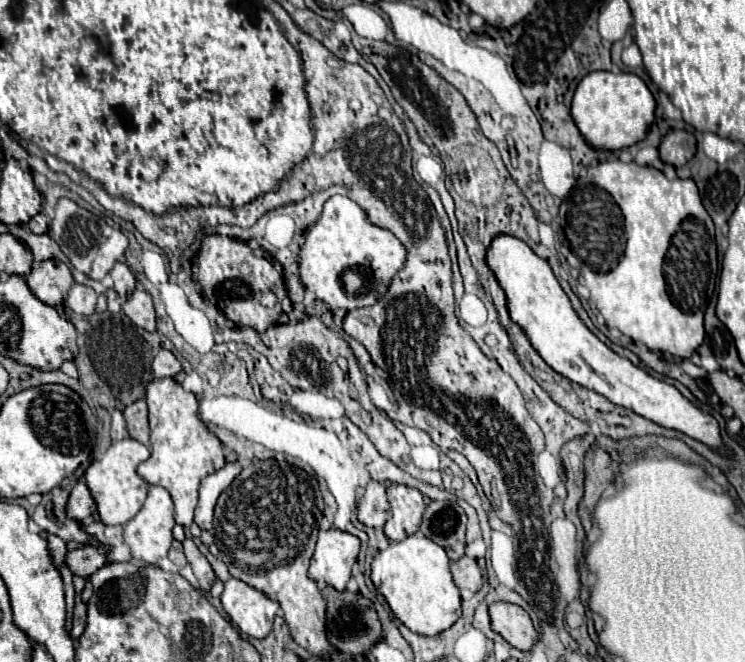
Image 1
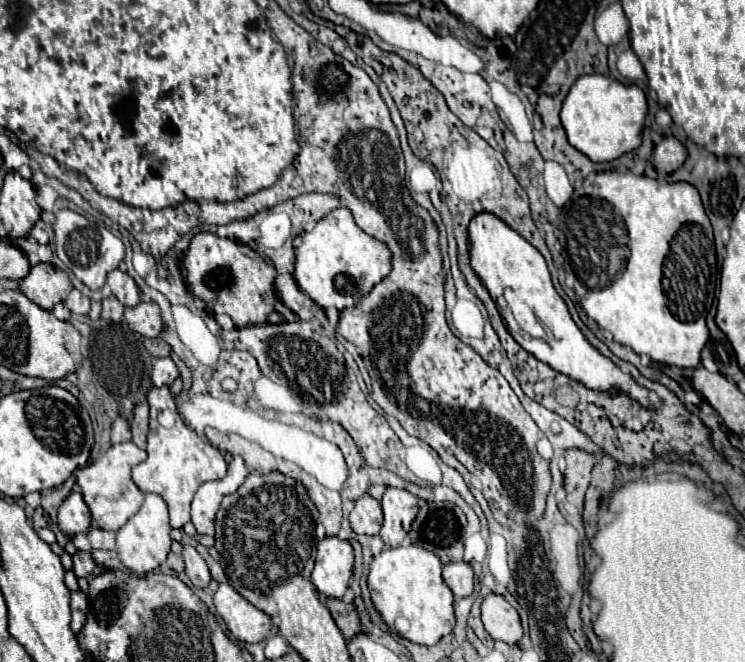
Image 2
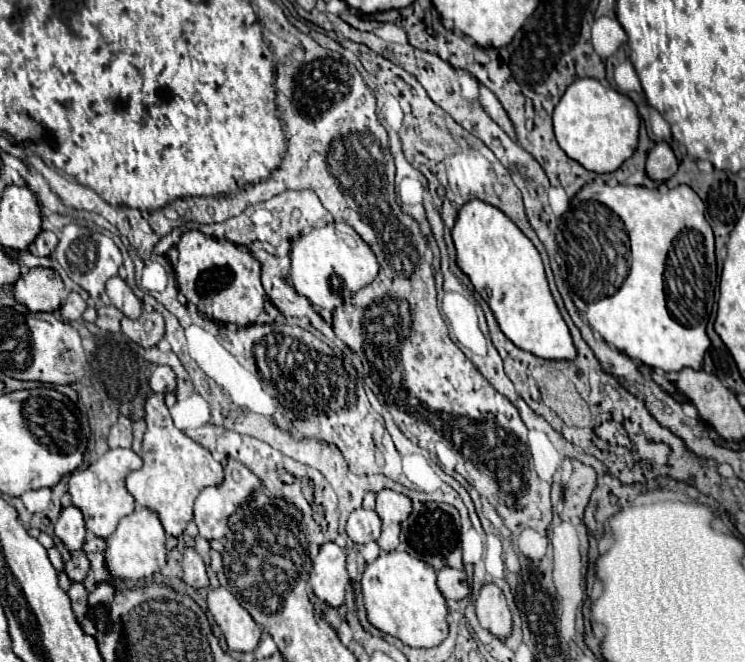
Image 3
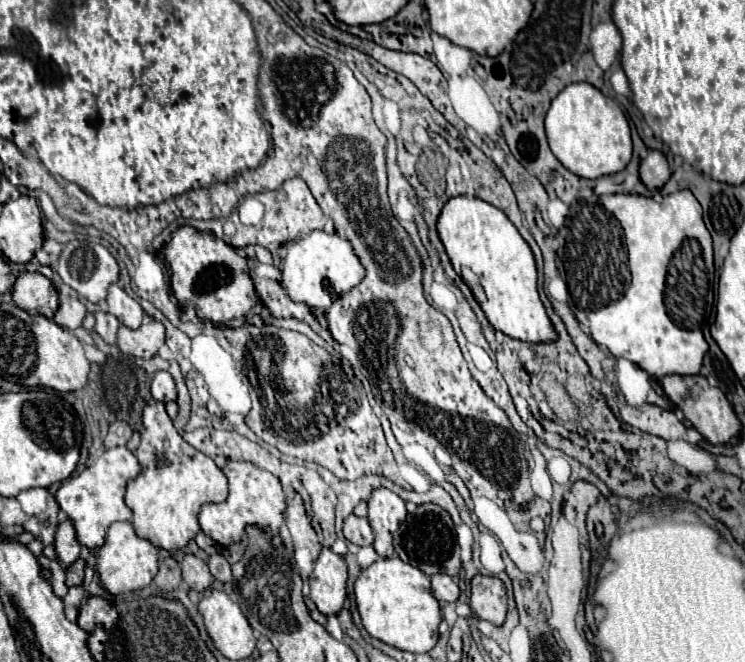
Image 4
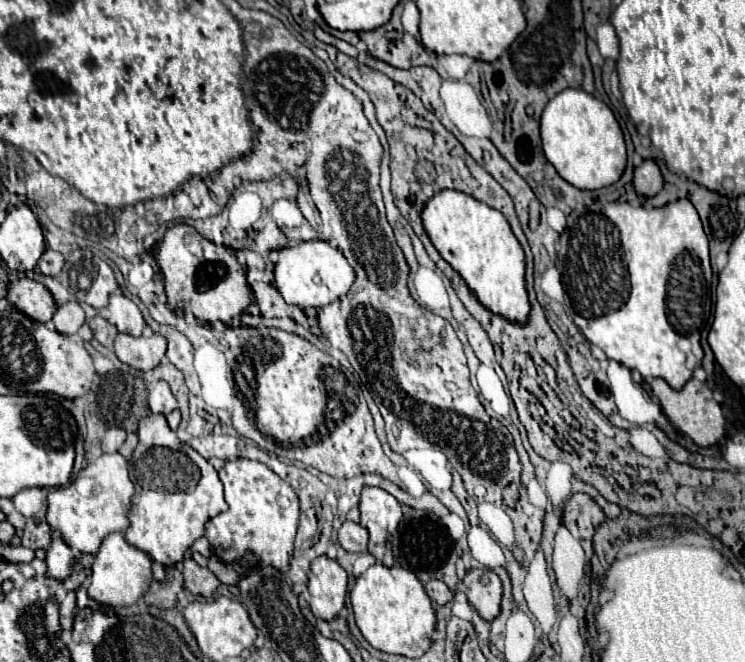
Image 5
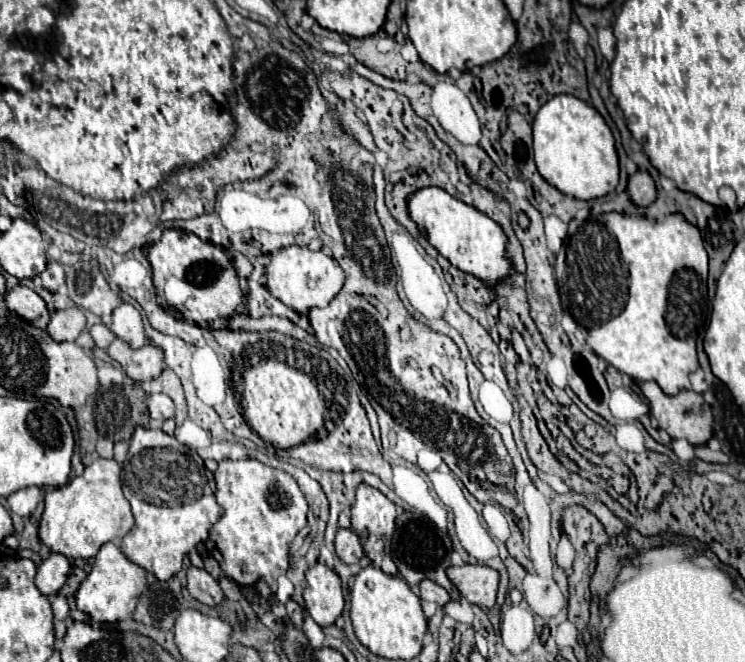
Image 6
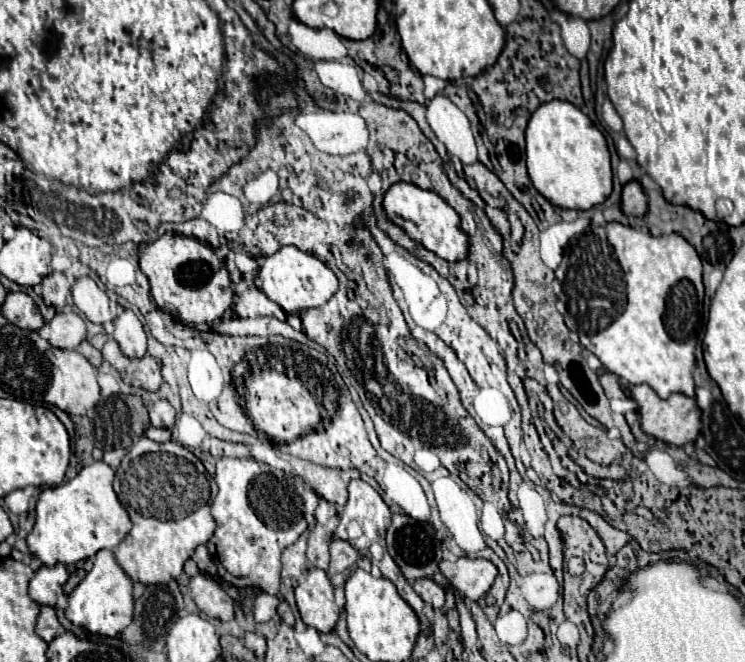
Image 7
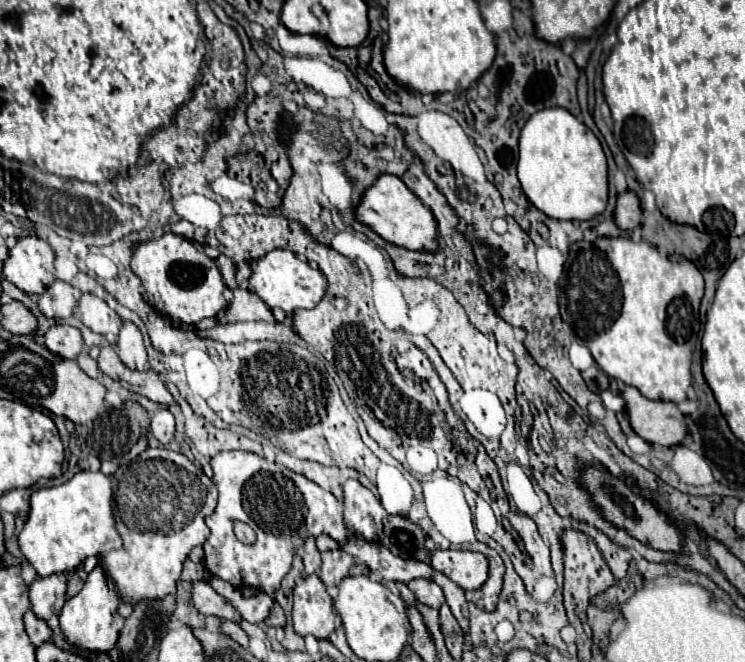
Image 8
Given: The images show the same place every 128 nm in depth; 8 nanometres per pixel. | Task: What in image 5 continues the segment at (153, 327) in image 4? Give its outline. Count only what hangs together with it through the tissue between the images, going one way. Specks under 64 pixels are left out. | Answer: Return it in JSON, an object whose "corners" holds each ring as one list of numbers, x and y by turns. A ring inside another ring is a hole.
{"corners":[[156,332,152,336,140,338,130,334,118,334,114,342,114,352,122,362,132,368,152,370,162,362,166,354,166,338]]}

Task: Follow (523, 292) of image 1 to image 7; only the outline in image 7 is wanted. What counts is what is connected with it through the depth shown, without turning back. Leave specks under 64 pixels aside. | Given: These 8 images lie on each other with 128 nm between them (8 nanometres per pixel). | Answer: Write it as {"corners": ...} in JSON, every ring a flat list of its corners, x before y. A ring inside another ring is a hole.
{"corners":[[398,182,394,184,386,196,384,196,384,208,388,218,398,224,400,228,404,228,408,232,408,236,416,242,420,242,422,246,426,246,428,250,432,250,436,256,448,260,448,262,458,262,464,260,468,256,470,250,470,238,468,234,462,230,462,222,458,212,446,202,442,200,436,192,430,190,422,190,414,184,406,184,406,182]]}

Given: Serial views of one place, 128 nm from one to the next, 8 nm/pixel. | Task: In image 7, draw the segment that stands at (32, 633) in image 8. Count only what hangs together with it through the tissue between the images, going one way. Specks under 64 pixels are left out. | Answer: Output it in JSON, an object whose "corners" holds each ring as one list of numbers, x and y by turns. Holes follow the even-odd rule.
{"corners":[[42,606,42,614,36,624,36,634,42,636,46,642,52,642,56,638,56,632,60,628,56,608,54,606]]}

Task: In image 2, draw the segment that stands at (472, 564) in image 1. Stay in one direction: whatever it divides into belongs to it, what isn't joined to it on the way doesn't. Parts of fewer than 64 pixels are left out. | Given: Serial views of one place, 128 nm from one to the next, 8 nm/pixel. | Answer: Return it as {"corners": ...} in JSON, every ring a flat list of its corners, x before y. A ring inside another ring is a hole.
{"corners":[[454,562,444,566,444,582,456,598,470,596,474,590,474,570,468,562]]}

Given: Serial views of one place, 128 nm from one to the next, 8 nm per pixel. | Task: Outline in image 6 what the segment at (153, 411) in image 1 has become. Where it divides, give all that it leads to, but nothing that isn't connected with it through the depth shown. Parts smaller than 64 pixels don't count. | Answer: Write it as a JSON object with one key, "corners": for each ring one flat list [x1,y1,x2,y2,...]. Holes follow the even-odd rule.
{"corners":[[136,426,136,432,130,440,130,452,124,462,124,490,128,502,132,504,132,514,136,524,120,540,120,550,146,572,154,574,158,580,170,580,182,568,184,556,196,548,198,542,206,542,208,530,222,516,222,506,216,502,214,476,204,466,204,460,174,436,166,434,162,428,144,428]]}

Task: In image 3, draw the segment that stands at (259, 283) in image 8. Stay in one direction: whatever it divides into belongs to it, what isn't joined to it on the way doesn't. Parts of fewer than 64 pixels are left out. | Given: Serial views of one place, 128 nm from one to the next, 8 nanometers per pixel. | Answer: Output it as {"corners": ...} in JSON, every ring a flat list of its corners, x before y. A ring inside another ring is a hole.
{"corners":[[332,222,322,228,314,228,308,234,292,240,290,258,290,278,296,292,306,296,316,308,326,310,334,310,338,304,344,302,346,296,356,294,380,272,380,264,372,248,346,222]]}

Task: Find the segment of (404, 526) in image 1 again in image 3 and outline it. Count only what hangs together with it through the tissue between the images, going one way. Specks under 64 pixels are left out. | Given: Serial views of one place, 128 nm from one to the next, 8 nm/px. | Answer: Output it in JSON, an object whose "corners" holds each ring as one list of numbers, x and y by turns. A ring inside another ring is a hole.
{"corners":[[382,490,376,498,376,512,382,518,382,534,378,538,378,546,386,552,396,550,400,526,412,512,410,498,394,490]]}

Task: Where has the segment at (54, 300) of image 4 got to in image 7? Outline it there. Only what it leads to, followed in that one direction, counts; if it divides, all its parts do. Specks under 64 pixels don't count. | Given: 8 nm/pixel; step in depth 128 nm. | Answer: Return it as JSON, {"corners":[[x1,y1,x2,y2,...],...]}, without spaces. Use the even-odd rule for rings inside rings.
{"corners":[[12,292,6,296,2,306,4,318,24,330,40,330,44,326,44,318,36,306,36,302,24,292]]}

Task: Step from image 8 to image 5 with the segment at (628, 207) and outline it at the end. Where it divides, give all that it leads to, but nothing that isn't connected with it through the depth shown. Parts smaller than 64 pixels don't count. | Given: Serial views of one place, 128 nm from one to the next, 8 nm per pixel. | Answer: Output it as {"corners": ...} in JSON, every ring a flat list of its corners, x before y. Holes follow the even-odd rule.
{"corners":[[648,158,644,160,636,170,634,170,634,188,638,194,644,196,656,196,664,186,664,178,662,172,658,168,658,164]]}

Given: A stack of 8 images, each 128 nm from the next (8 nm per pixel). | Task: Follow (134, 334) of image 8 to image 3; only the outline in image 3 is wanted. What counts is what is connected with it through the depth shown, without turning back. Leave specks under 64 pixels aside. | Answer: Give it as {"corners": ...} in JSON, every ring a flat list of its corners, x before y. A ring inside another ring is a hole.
{"corners":[[112,276,106,282,106,294,110,298,110,302,128,318,138,318,142,314,142,302,136,298,136,294,132,292,132,288,120,278,120,276]]}

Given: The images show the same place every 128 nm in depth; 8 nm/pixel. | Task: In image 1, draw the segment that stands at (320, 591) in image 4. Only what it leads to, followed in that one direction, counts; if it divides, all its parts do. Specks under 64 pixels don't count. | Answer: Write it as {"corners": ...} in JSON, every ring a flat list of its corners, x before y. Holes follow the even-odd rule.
{"corners":[[320,530,308,576,316,582,344,590,360,552,360,538,342,530]]}

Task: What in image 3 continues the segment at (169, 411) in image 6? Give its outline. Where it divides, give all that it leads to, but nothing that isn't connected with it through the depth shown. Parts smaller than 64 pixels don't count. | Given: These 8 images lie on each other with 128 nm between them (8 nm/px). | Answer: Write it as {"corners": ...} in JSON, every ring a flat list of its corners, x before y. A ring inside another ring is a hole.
{"corners":[[158,366,150,376,150,388,160,394,168,394,176,390,176,376,170,366]]}

